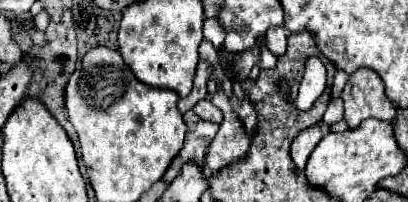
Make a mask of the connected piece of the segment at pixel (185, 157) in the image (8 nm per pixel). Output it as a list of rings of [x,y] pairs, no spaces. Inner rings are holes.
[[[194,111],[184,113],[184,121],[186,121],[186,125],[188,125],[186,141],[184,141],[182,151],[174,157],[174,161],[170,163],[168,171],[166,171],[164,177],[162,177],[162,181],[164,181],[166,185],[178,175],[178,171],[182,169],[184,163],[194,161],[194,163],[200,165],[200,167],[204,165],[206,147],[208,147],[208,143],[214,139],[214,135],[216,135],[216,131],[218,131],[218,125],[216,125],[216,123],[202,121],[200,117],[196,117]]]

